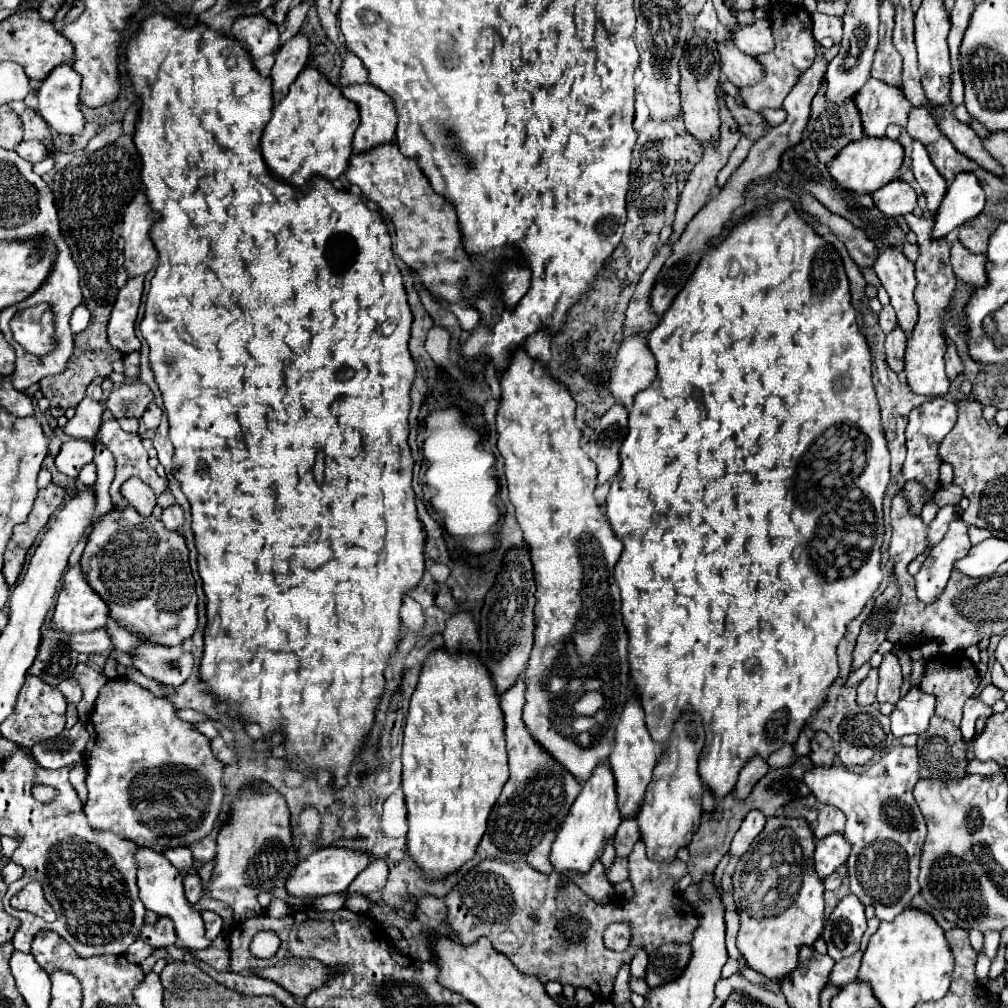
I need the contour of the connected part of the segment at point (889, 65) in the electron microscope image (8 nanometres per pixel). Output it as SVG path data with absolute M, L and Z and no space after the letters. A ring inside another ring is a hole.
M881 4L881 26L879 26L879 48L873 60L873 78L901 86L901 56L893 48L893 4Z

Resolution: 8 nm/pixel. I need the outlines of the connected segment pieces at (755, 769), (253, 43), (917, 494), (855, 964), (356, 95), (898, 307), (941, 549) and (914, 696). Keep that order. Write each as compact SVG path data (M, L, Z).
M753 756L745 766L743 770L739 772L739 780L737 780L737 786L735 786L735 794L739 798L745 798L751 790L751 786L761 780L765 774L767 774L769 766L767 766L767 760L763 760L761 756Z
M261 14L239 18L233 24L231 34L243 42L253 58L263 58L279 50L279 28Z
M905 482L905 486L903 486L901 492L903 492L903 498L911 502L911 504L909 504L909 512L911 512L911 514L921 514L921 508L923 508L923 504L925 504L921 486L917 486L917 482Z
M861 952L853 954L853 958L845 958L845 960L837 962L829 974L829 984L841 988L841 986L857 980L859 966L861 966Z
M353 84L343 88L361 112L361 124L353 138L353 154L361 154L395 140L397 114L393 100L373 84Z
M881 246L879 248L879 258L877 258L873 270L877 272L883 288L887 290L887 294L891 298L891 306L897 312L899 326L909 336L913 332L915 324L917 324L917 302L915 302L915 296L913 296L913 290L915 290L915 266L913 266L913 262L909 262L903 256L901 250L893 250L891 246Z
M955 518L949 524L945 538L933 550L929 550L927 560L923 562L919 574L915 576L917 598L921 602L933 604L943 594L953 570L953 562L965 556L969 548L971 542L967 534L967 524L961 518Z
M913 688L895 704L891 718L891 730L897 738L905 734L923 734L929 726L929 720L935 714L935 698Z

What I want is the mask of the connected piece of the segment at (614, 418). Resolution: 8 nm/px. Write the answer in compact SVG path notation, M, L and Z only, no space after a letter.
M621 404L611 406L609 412L599 418L599 426L589 440L589 458L597 466L599 484L609 482L619 472L619 448L627 436L625 430L627 410Z

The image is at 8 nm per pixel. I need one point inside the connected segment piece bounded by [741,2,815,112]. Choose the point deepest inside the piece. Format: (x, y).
(794, 52)

